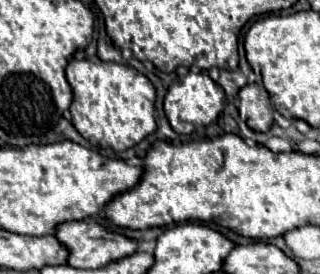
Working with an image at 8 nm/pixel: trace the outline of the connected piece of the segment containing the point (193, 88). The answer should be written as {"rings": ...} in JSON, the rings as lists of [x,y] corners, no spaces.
{"rings":[[[188,72],[184,78],[178,78],[170,88],[168,94],[164,98],[164,112],[168,116],[170,126],[178,132],[178,134],[190,134],[194,128],[198,126],[208,126],[212,124],[218,114],[222,112],[226,102],[226,94],[224,90],[208,76],[202,72]]]}

